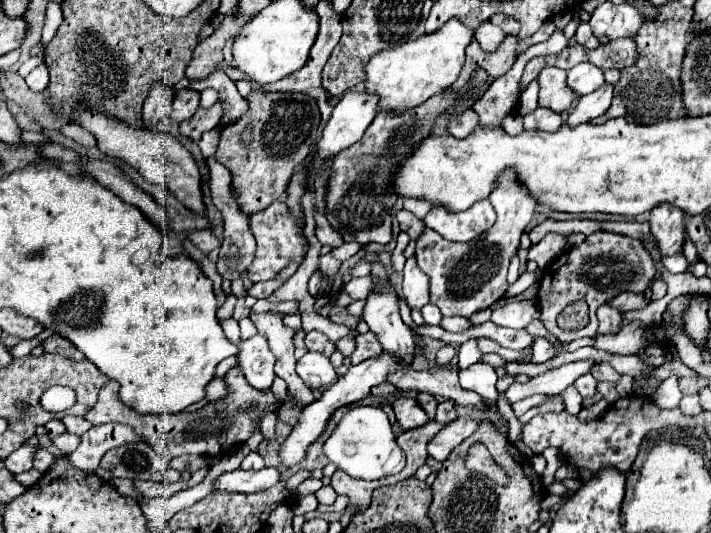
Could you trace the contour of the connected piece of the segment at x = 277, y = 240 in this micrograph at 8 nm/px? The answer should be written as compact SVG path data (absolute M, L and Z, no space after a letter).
M274 201L266 211L260 211L258 215L250 217L250 231L256 237L256 245L258 245L254 261L246 271L250 283L260 283L260 279L262 281L276 279L288 263L292 261L298 265L302 263L306 255L306 239L302 235L302 229L304 229L304 217L302 219L294 217L284 201Z

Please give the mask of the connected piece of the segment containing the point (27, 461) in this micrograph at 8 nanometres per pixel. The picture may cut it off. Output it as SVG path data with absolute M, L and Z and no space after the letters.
M24 443L20 449L16 449L14 453L10 453L6 457L6 467L12 473L22 473L22 471L30 471L34 467L34 445Z

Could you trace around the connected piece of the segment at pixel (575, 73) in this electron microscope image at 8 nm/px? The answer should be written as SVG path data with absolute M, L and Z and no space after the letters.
M578 65L578 67L572 67L568 71L568 77L566 77L566 85L578 95L578 97L584 97L592 91L596 91L598 87L604 85L604 73L598 71L596 67L590 67L590 65Z

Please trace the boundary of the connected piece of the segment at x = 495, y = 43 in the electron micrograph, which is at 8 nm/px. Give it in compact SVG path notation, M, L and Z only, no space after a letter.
M488 21L482 23L482 27L476 31L476 41L480 43L482 51L486 51L486 53L494 53L504 39L506 39L506 33L500 27L490 25Z

